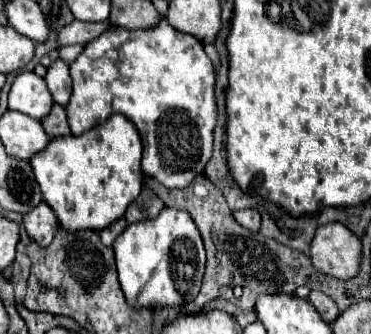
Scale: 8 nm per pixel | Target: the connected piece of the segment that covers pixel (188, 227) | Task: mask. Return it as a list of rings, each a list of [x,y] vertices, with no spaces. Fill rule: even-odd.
[[[165,207],[157,219],[127,225],[115,239],[113,251],[121,291],[133,309],[185,307],[197,297],[205,271],[205,249],[187,211]]]

